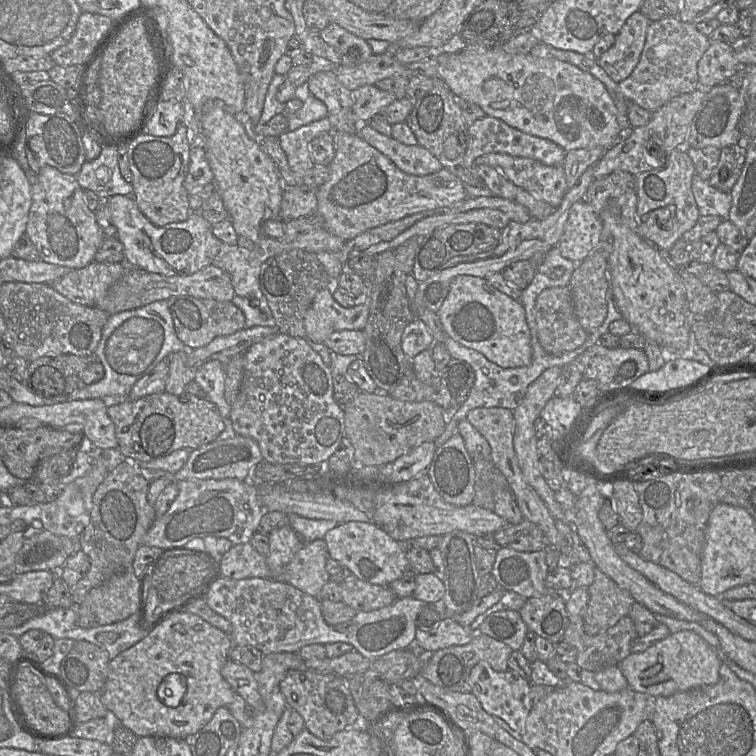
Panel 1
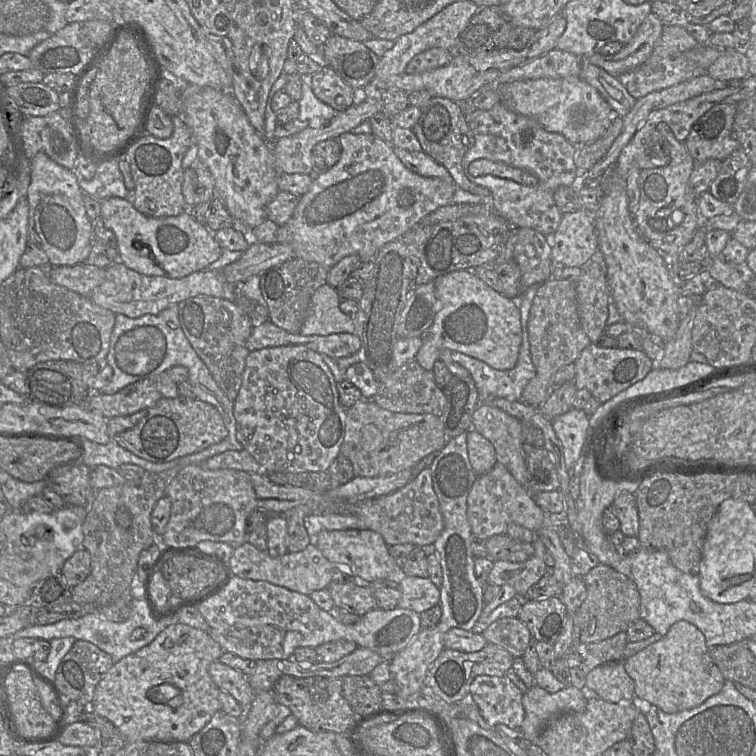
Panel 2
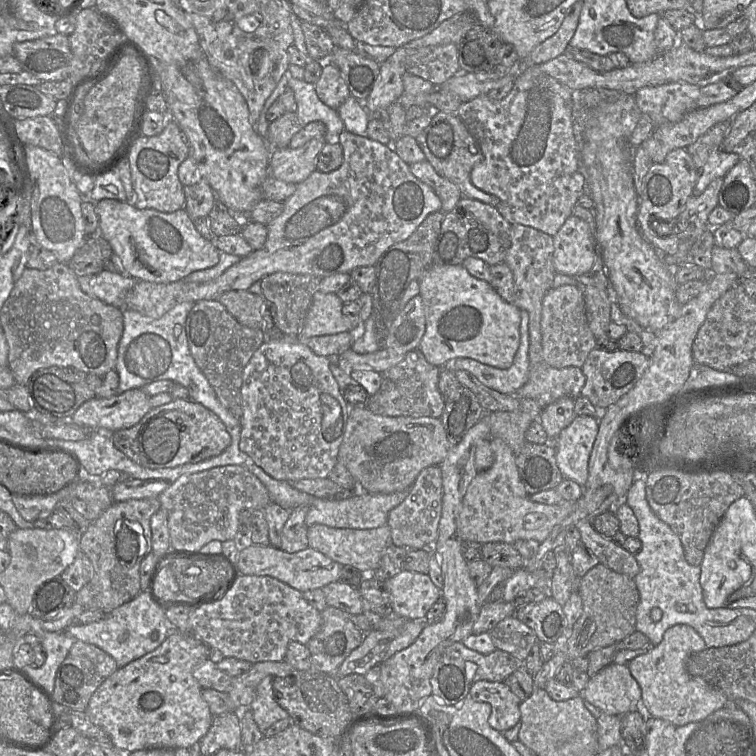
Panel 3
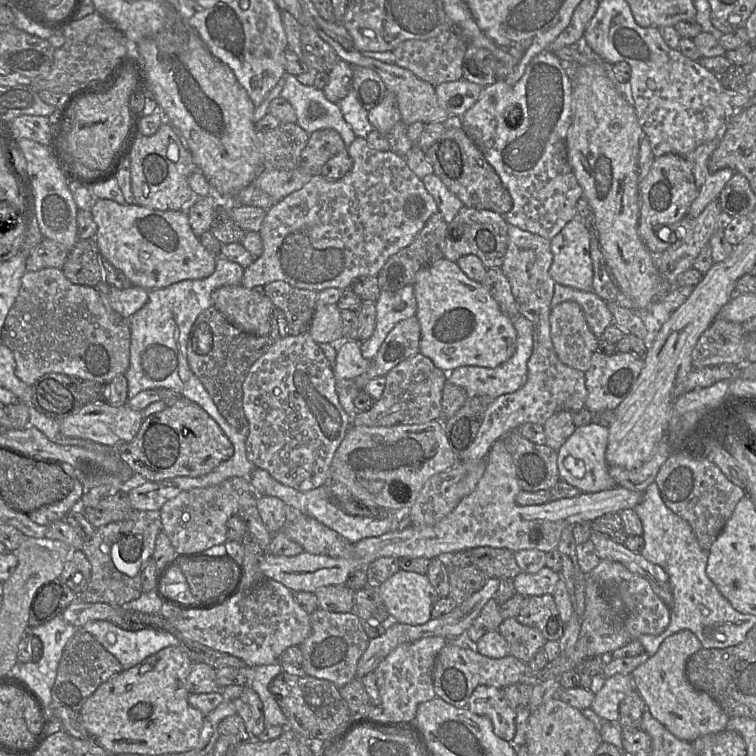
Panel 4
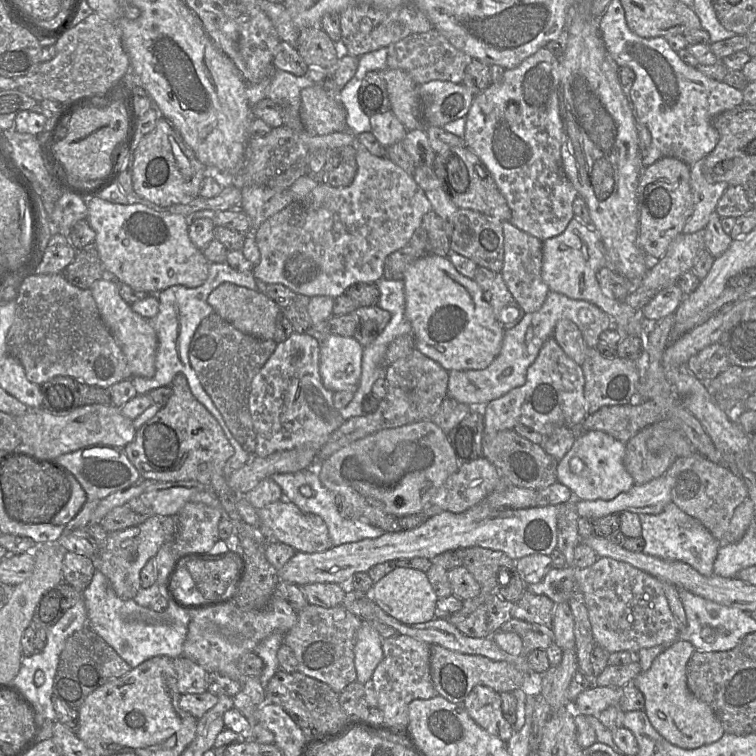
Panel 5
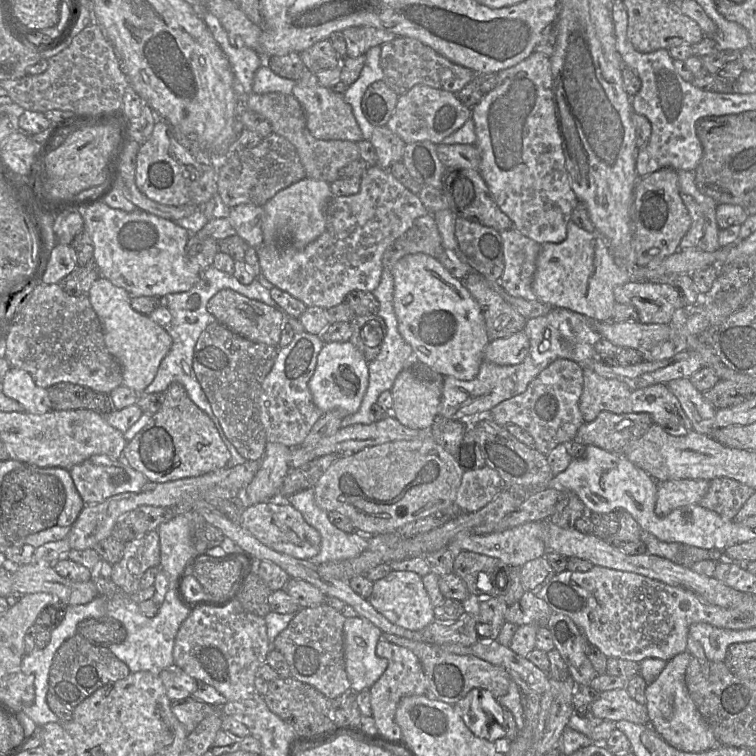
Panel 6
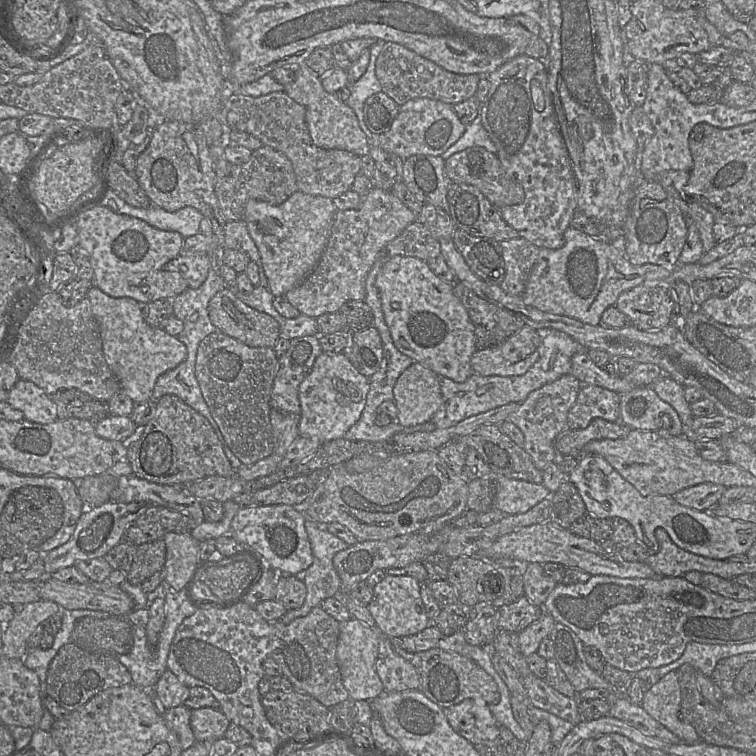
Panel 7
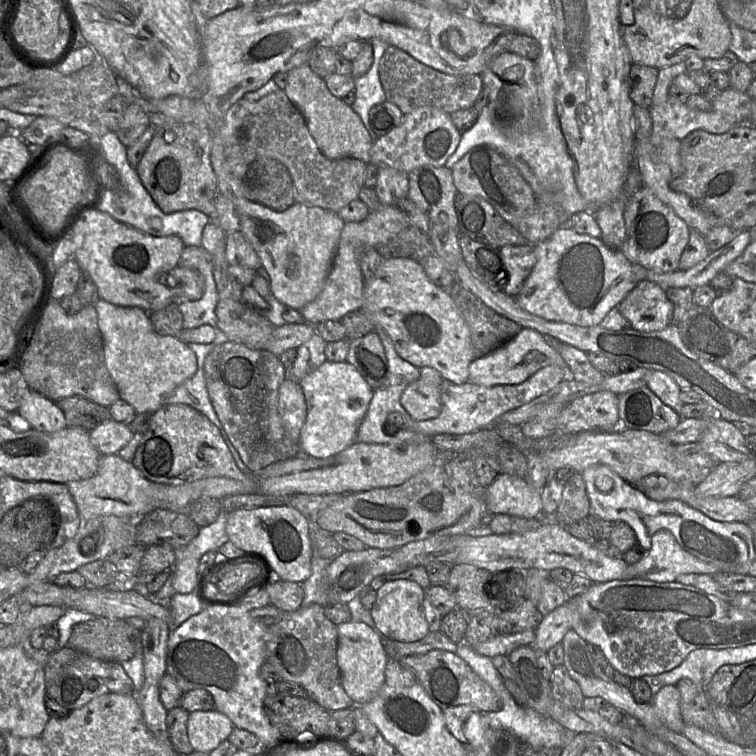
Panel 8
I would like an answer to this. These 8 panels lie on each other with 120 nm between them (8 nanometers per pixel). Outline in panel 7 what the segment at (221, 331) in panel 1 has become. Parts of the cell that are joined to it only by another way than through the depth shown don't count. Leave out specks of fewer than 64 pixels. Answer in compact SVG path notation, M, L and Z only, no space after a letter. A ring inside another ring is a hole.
M220 331L199 344L195 375L203 398L231 451L244 465L267 458L274 451L270 422L270 394L278 369L273 348L251 347Z

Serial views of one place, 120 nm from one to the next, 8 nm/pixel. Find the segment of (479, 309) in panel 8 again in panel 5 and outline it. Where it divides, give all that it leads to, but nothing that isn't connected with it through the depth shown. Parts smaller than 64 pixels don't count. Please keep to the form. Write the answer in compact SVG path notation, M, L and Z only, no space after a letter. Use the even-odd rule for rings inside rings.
M478 267L473 279L481 288L484 299L491 305L498 323L505 331L520 322L526 313L510 293L501 272Z

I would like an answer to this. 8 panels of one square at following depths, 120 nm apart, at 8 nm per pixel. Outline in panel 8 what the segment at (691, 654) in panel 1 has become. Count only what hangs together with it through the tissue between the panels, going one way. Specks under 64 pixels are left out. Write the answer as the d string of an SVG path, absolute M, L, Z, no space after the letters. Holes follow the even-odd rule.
M676 685L660 688L652 698L657 715L666 727L683 734L685 722L681 713L681 694Z

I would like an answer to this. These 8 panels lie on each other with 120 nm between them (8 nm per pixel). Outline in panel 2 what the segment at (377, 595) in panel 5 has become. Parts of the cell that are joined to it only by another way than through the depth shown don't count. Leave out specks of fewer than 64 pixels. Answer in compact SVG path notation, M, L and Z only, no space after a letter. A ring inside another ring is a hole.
M399 576L401 598L398 607L418 614L440 604L440 588L429 577Z

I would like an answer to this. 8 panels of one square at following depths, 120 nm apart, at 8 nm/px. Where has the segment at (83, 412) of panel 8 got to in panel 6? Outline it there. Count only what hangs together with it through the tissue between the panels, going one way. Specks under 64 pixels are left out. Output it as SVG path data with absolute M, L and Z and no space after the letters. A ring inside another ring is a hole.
M61 382L47 388L51 409L54 411L88 409L101 415L108 415L114 409L108 393Z

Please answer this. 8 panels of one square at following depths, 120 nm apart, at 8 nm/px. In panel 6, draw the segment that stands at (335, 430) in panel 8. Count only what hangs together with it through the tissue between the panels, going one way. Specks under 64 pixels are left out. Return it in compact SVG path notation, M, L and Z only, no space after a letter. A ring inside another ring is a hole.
M350 342L325 343L318 354L317 365L308 387L321 413L338 409L347 414L358 411L368 386L368 362Z

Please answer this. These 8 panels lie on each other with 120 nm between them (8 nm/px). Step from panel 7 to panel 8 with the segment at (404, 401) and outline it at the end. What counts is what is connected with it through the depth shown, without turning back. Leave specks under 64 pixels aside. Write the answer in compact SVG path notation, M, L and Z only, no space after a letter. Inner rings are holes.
M432 367L419 370L418 380L404 389L400 402L414 420L426 421L436 418L441 412L440 387L444 379Z

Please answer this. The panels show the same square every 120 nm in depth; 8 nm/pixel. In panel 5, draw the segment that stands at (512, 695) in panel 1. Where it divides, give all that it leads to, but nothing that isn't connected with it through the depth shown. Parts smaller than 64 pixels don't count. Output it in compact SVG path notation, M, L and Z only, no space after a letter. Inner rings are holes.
M484 685L475 686L462 704L469 716L489 734L508 742L514 725L504 717L500 693Z

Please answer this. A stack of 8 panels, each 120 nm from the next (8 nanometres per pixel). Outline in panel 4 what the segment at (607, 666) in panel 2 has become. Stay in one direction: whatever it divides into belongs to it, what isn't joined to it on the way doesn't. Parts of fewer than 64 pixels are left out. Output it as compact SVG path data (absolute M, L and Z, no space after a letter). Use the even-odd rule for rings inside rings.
M615 674L599 681L591 709L602 719L617 723L622 700L635 689L631 675Z

